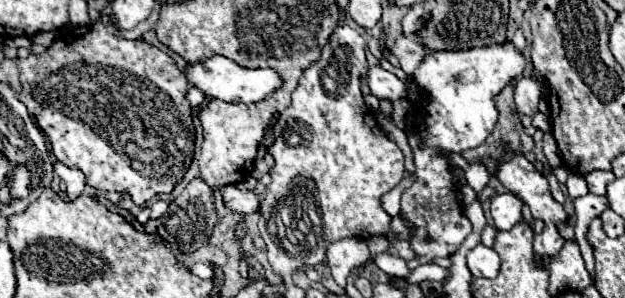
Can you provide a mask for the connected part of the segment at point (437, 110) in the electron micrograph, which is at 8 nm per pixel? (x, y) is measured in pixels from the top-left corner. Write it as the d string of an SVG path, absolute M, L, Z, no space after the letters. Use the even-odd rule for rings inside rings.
M505 40L503 44L481 48L429 52L421 66L413 72L413 80L429 92L431 102L423 110L427 128L417 136L409 134L409 144L415 152L417 182L405 190L401 198L401 210L405 222L415 228L415 236L409 240L409 244L419 254L419 258L407 262L409 268L417 268L419 264L431 262L437 256L451 256L471 234L471 222L455 198L449 172L451 166L447 158L437 152L449 150L459 154L483 144L499 116L493 96L499 94L499 90L503 90L503 86L513 78L523 74L523 70L525 56L513 46L513 42Z

